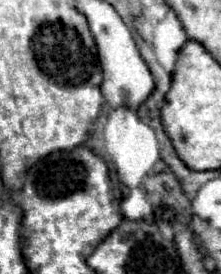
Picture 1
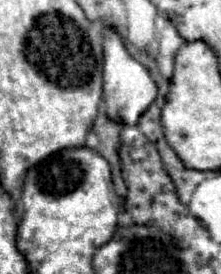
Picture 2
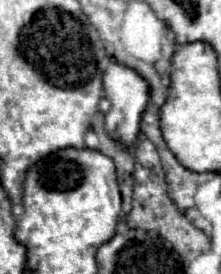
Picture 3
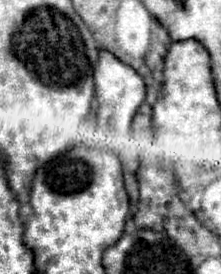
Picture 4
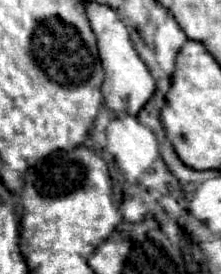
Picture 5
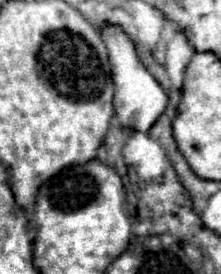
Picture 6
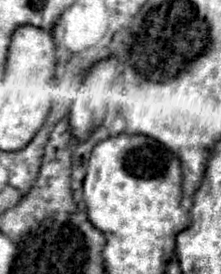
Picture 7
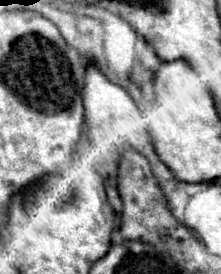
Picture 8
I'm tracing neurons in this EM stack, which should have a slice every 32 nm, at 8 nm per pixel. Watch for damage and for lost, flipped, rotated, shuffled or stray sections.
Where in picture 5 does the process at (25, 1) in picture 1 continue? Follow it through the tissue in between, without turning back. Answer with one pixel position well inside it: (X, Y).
(37, 89)

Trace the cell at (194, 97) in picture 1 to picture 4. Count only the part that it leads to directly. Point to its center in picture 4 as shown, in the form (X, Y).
(188, 121)

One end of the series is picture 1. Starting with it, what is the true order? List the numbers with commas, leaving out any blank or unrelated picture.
1, 5, 6, 2, 8, 4, 3, 7

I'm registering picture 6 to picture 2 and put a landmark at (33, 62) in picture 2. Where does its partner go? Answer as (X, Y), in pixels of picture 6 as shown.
(43, 77)

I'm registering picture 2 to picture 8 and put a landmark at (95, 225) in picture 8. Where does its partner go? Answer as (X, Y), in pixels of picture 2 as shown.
(101, 209)

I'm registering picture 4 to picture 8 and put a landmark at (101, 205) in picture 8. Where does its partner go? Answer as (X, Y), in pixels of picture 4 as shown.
(116, 191)

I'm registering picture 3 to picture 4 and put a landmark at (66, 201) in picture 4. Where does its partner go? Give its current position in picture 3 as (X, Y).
(58, 200)

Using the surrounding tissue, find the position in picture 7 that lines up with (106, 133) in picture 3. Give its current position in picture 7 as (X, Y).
(103, 117)

